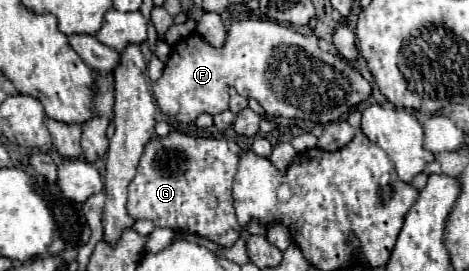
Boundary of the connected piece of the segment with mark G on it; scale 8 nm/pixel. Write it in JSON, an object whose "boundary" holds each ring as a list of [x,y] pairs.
{"boundary":[[[176,131],[164,139],[152,137],[142,153],[136,183],[128,185],[130,217],[150,219],[156,227],[168,227],[178,233],[196,233],[226,247],[234,245],[242,233],[232,199],[238,159],[240,147],[228,139],[190,137]]]}

